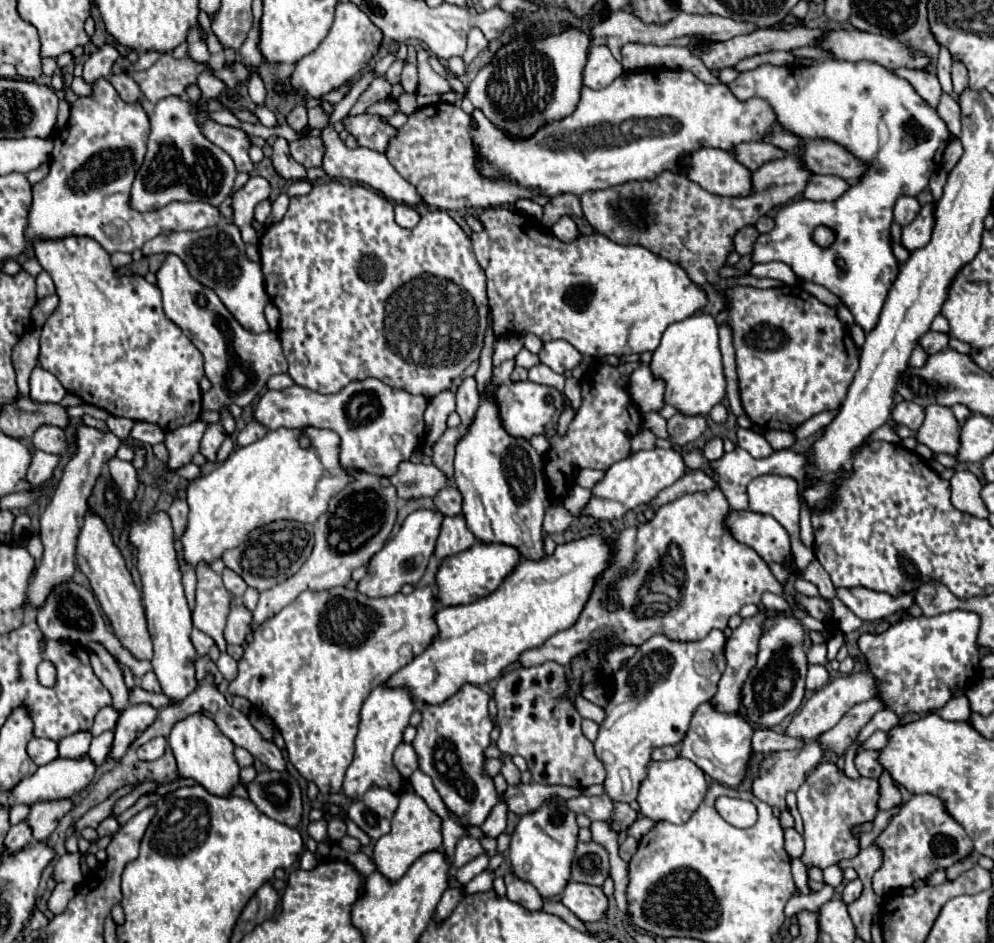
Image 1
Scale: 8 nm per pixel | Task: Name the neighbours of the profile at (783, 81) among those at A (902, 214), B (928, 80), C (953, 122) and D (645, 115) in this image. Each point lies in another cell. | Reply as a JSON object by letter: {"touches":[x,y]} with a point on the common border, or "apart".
{"A":{"touches":[895,202]},"B":{"touches":[915,89]},"C":{"touches":[945,122]},"D":{"touches":[756,96]}}

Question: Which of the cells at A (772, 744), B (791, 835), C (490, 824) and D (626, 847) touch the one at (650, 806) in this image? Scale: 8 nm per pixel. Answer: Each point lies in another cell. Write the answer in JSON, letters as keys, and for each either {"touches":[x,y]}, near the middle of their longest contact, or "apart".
{"A":"apart","B":"apart","C":"apart","D":"apart"}

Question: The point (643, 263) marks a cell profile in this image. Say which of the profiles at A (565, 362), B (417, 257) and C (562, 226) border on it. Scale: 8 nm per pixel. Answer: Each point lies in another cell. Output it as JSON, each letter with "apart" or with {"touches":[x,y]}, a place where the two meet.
{"A":{"touches":[567,341]},"B":{"touches":[482,272]},"C":{"touches":[561,240]}}

